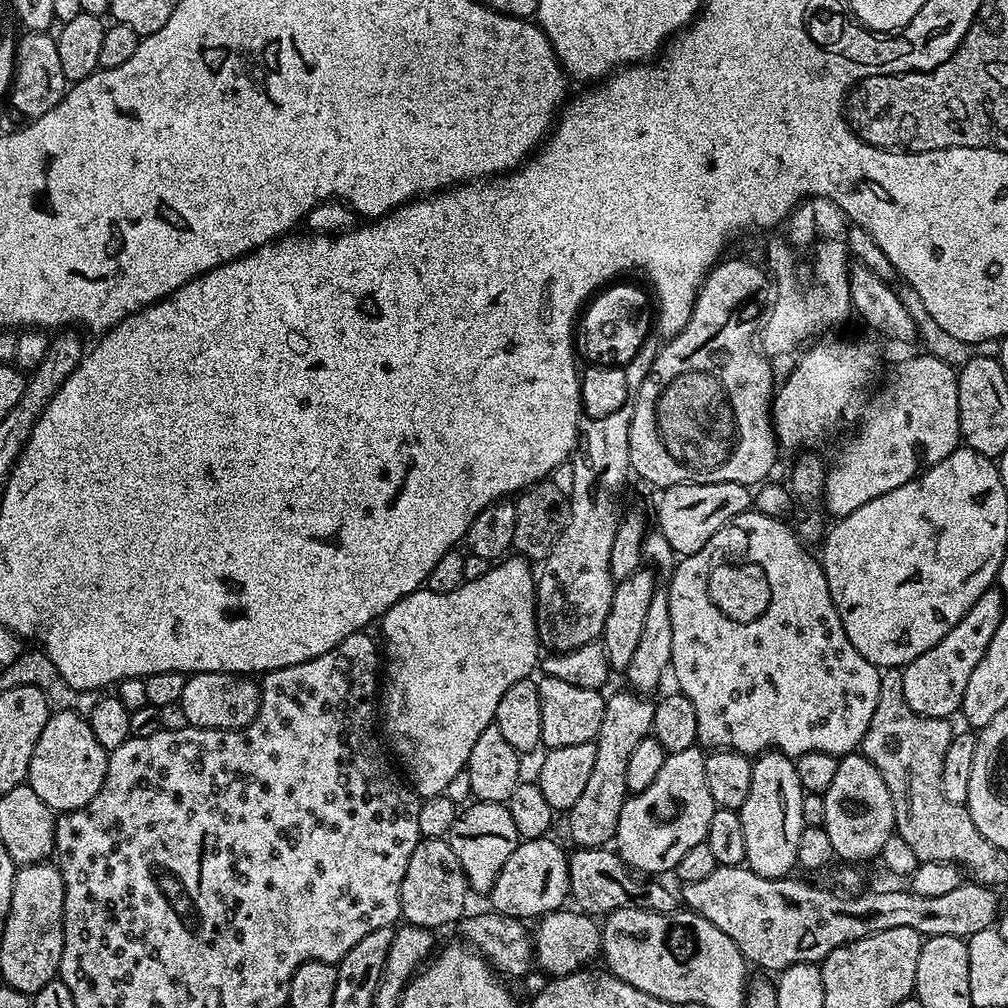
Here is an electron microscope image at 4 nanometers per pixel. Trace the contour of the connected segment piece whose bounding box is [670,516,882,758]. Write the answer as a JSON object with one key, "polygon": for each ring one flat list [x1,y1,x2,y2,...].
{"polygon":[[770,516,764,520,754,520,752,528,756,528,756,534,766,536,768,546,780,546,778,548,768,548,766,552,766,562,762,566,766,574,766,582,762,595,765,604,760,607,758,612,745,614,738,612,734,617,734,624,728,624,728,634,726,634,726,648,712,648,712,650,702,650,696,648,696,642,684,642,682,638,682,628,672,628,674,630,674,646,672,647,672,663,670,665,671,675,676,675,679,691,684,693,690,702,694,702,694,708,698,714,698,740,701,745,709,744,707,747,712,750,731,750,745,754,760,754,765,750,779,750,785,755,793,758,805,756,808,752,825,752,837,758,852,754,861,747,864,735,868,733,870,722,874,718,874,710,878,706,878,694,880,690,881,669,871,664,846,638,846,630,842,626,842,618,830,598,828,583,824,577,824,570,819,559,816,560,800,545,800,540,791,532,791,527,787,523,783,526,776,526,775,522,770,522]]}

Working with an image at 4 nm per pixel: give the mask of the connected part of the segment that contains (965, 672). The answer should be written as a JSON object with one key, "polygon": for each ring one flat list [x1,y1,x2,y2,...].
{"polygon":[[989,590,978,598,978,602,969,612,945,634,938,643,926,654,914,658,903,669,904,693,910,710,914,710,918,716,938,716,941,718,951,717,951,712,959,713,964,703,966,694,966,682,970,682,970,674,974,674,974,666,982,662,982,654,986,654,986,646,990,646,990,638,994,638,994,630,998,630,1000,619,1006,615,1004,608,1005,593,999,590]]}

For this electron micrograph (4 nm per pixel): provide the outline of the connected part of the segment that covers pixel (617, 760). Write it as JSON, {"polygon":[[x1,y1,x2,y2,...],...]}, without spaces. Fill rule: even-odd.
{"polygon":[[628,691,630,692,616,692,612,697,609,695,605,699,602,726,594,741,594,770,586,782,586,790,582,790,582,798,574,802,566,816,568,828,577,840,575,843,582,848,599,848,615,837,622,806,630,795,626,786,626,765,630,762,630,754,634,754,634,746,638,746,638,742,642,742,642,738,652,732,655,703,652,700,643,700,640,697,643,695,635,691]]}

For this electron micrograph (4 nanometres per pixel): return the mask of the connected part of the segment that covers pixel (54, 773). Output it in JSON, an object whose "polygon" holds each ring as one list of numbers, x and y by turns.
{"polygon":[[53,711,34,746,26,783,53,813,73,812,86,807,98,794,106,779,109,755,109,749,94,738,94,730,83,715]]}

